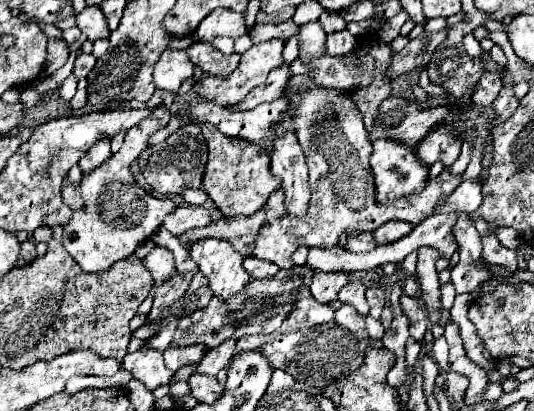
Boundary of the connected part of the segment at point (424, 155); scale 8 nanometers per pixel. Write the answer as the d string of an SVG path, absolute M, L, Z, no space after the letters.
M438 124L430 130L430 134L426 134L426 138L422 138L416 144L414 154L416 158L420 158L420 162L428 166L434 162L442 162L444 166L450 166L458 158L460 146L462 146L462 138L454 134L454 128L448 124Z

